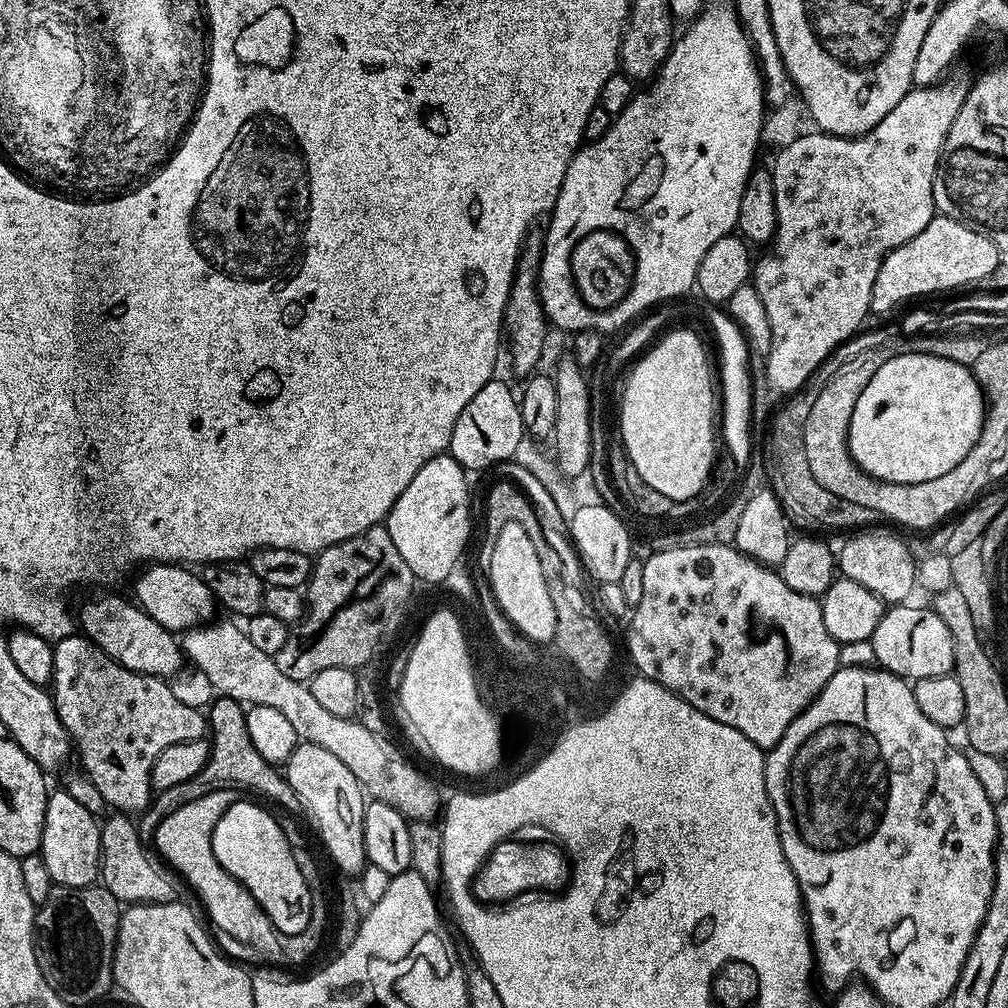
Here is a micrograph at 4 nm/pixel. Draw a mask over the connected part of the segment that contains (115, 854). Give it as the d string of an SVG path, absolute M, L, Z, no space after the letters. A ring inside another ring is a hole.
M112 814L108 821L100 824L100 870L103 887L114 894L121 905L167 904L173 899L169 873L159 868L148 857L149 849L140 841L140 829L132 824L127 815ZM168 875L168 876L167 876ZM104 876L104 880L103 880Z

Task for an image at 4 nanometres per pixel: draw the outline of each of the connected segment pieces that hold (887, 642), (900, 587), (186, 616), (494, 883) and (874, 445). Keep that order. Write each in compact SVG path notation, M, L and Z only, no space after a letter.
M889 607L878 622L870 641L875 663L885 672L893 672L909 682L949 675L954 668L954 642L950 630L946 630L946 622L931 607L906 607Z
M860 530L849 535L848 540L838 548L838 572L843 579L858 582L858 586L866 586L886 604L903 603L917 585L917 563L910 552L909 543L902 542L898 537L886 532L872 532L876 530Z
M149 564L136 580L135 603L154 622L173 634L183 634L190 628L199 628L211 621L218 611L216 597L206 586L206 582L191 567L183 564Z
M516 838L504 840L481 865L472 882L472 892L479 902L488 906L495 905L494 902L506 904L522 892L530 890L558 892L567 885L571 877L570 862L557 843L518 841Z
M904 353L882 362L878 374L866 382L866 390L858 394L848 427L848 450L856 465L876 480L891 484L930 482L930 478L942 478L954 470L970 454L984 425L985 411L984 392L971 367L930 353Z

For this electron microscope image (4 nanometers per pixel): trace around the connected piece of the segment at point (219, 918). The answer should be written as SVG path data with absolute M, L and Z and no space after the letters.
M208 790L202 798L174 810L170 818L162 822L156 831L154 848L168 859L167 867L177 872L194 891L200 895L208 916L217 925L219 931L234 934L238 942L246 942L246 946L254 946L261 957L281 955L280 943L290 936L284 932L276 920L271 920L268 908L260 904L259 898L250 894L248 884L240 878L232 878L224 874L218 866L220 856L214 854L217 848L217 835L220 830L222 814L226 807L226 799L220 790Z

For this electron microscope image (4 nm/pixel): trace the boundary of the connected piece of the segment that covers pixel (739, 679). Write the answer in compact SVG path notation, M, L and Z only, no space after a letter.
M707 544L706 546L682 546L674 550L662 550L653 552L644 560L643 593L636 607L630 612L628 624L628 652L636 663L636 668L641 677L653 680L668 688L671 692L681 696L690 706L702 710L710 718L718 722L726 722L726 726L734 726L750 742L754 742L759 748L770 750L786 734L790 722L798 718L809 708L820 691L830 682L830 678L841 667L840 652L841 645L826 630L826 622L822 622L822 610L820 600L815 596L798 594L798 590L790 590L786 582L780 577L779 571L773 570L767 564L759 564L757 560L750 559L745 552L739 550L732 544Z

